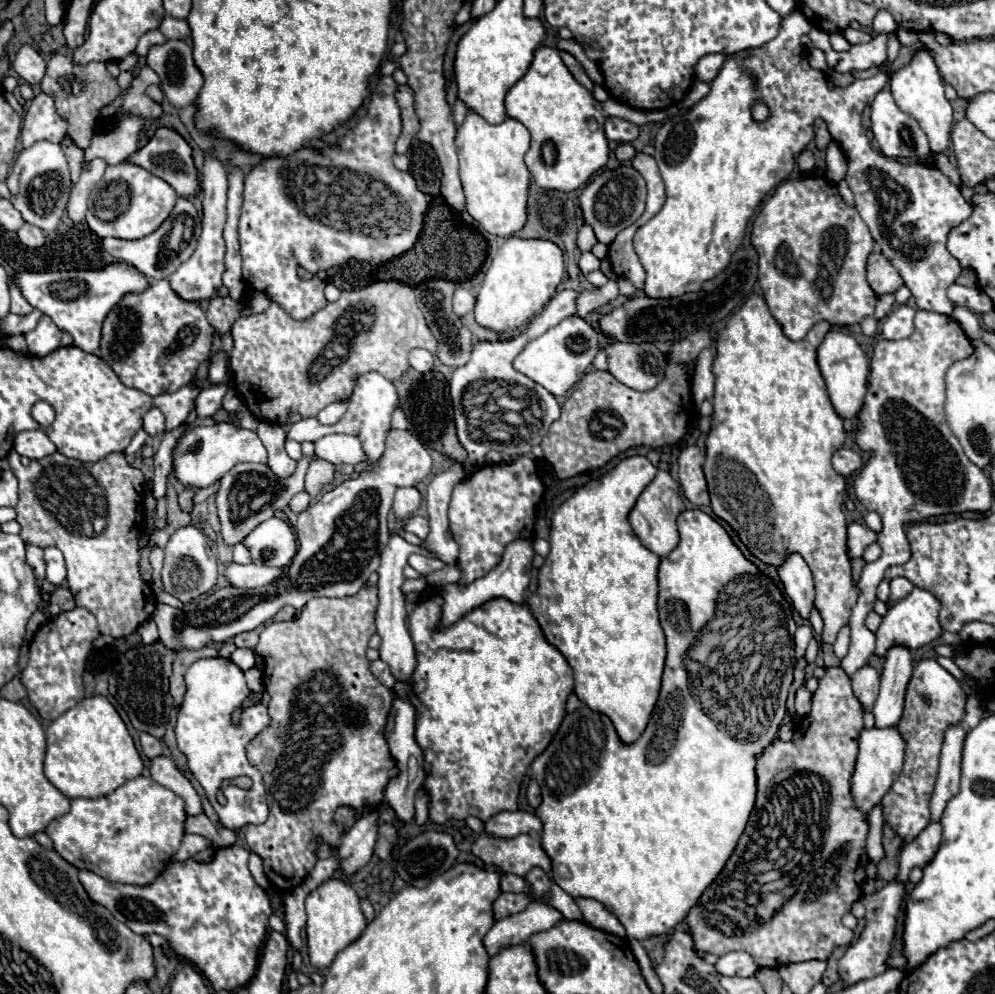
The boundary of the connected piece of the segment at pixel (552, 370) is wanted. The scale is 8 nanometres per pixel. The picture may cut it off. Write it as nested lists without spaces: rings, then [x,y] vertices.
[[[573,315],[573,317],[563,319],[559,325],[551,327],[541,337],[533,339],[517,355],[513,365],[519,373],[527,375],[535,383],[543,385],[549,393],[559,397],[559,395],[565,395],[581,379],[581,375],[587,373],[597,351],[599,351],[599,331],[591,323],[587,323],[585,319]]]

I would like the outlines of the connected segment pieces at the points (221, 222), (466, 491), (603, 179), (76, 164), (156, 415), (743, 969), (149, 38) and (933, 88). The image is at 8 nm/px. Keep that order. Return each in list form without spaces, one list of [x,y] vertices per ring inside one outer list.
[[[211,151],[205,153],[203,163],[203,231],[199,237],[199,245],[195,253],[185,261],[169,279],[171,287],[179,297],[187,301],[201,301],[213,297],[221,285],[221,277],[225,271],[223,255],[225,255],[225,241],[223,241],[223,227],[225,227],[225,201],[227,201],[227,169],[223,163],[213,157]]]
[[[527,455],[483,465],[455,487],[449,505],[449,529],[459,543],[461,587],[487,575],[501,561],[505,545],[517,537],[533,537],[535,505],[543,497],[543,491],[545,485],[537,475],[535,459]]]
[[[617,167],[613,171],[607,169],[595,179],[591,179],[579,201],[581,201],[583,217],[589,225],[593,225],[597,239],[609,245],[621,229],[633,225],[641,217],[645,209],[645,197],[647,197],[647,189],[641,173],[635,171],[633,167]]]
[[[69,135],[63,137],[61,147],[63,147],[63,153],[65,153],[67,163],[69,163],[69,169],[71,169],[71,181],[75,183],[75,181],[79,181],[79,173],[81,173],[81,163],[83,163],[85,151],[79,149],[79,147],[75,145],[75,141],[73,141]]]
[[[153,407],[153,409],[143,417],[143,429],[145,429],[151,437],[161,435],[161,433],[165,431],[165,419],[163,419],[163,413],[161,413],[157,407]]]
[[[725,953],[715,963],[717,973],[721,975],[737,975],[737,977],[753,977],[757,973],[757,965],[749,953]]]
[[[143,35],[143,37],[139,39],[139,43],[137,43],[135,53],[141,55],[141,57],[147,57],[147,51],[149,51],[151,47],[155,47],[155,45],[163,45],[165,41],[167,41],[167,39],[165,39],[163,35]]]
[[[919,51],[913,61],[909,65],[905,65],[903,69],[899,69],[897,73],[891,75],[891,95],[897,103],[897,107],[909,115],[913,115],[921,129],[925,131],[927,139],[929,139],[929,147],[933,153],[943,153],[949,145],[951,139],[951,123],[953,123],[953,109],[951,103],[945,99],[945,91],[943,91],[943,83],[941,83],[941,75],[935,67],[935,61],[931,57],[929,51]]]

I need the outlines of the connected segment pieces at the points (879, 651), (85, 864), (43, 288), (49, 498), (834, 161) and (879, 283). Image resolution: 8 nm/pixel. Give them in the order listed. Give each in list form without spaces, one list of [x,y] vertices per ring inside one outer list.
[[[913,589],[905,599],[901,599],[899,603],[895,603],[887,615],[883,617],[875,637],[877,637],[877,643],[875,643],[875,655],[877,657],[885,657],[885,653],[893,647],[893,645],[901,645],[901,647],[907,647],[907,649],[919,649],[931,641],[935,641],[939,635],[941,635],[941,625],[937,621],[937,615],[939,615],[939,599],[935,595],[931,595],[929,591],[923,591],[923,589]]]
[[[139,775],[123,783],[109,795],[95,797],[95,799],[83,799],[83,797],[71,799],[71,811],[51,821],[45,833],[51,837],[55,851],[77,869],[93,871],[99,877],[113,883],[147,885],[167,867],[167,863],[171,861],[171,855],[179,849],[181,839],[185,835],[183,831],[185,819],[187,815],[185,815],[185,805],[181,797],[177,797],[169,789],[163,789],[151,777]]]
[[[115,261],[103,269],[93,271],[43,271],[43,273],[21,273],[13,281],[21,287],[25,299],[49,315],[61,331],[67,331],[75,345],[87,353],[99,355],[101,325],[107,313],[127,293],[143,293],[149,287],[149,279],[127,261]]]
[[[15,449],[9,451],[7,455],[9,459],[9,465],[15,473],[15,477],[19,479],[19,503],[15,507],[17,511],[17,523],[21,525],[21,539],[25,543],[31,543],[31,545],[37,545],[37,547],[57,547],[61,549],[61,553],[65,555],[65,565],[67,565],[67,583],[69,583],[69,589],[75,597],[75,603],[79,607],[85,607],[87,611],[91,611],[99,623],[99,631],[103,635],[111,635],[111,637],[127,637],[131,635],[141,623],[145,623],[153,611],[155,611],[155,595],[153,595],[153,589],[149,583],[145,583],[139,575],[139,535],[141,535],[141,529],[145,527],[145,511],[143,511],[143,471],[137,469],[137,467],[131,467],[127,461],[125,461],[125,455],[123,453],[115,453],[111,457],[105,457],[103,461],[97,461],[97,463],[83,463],[83,461],[77,461],[77,459],[69,459],[61,453],[51,453],[43,459],[33,459],[29,463],[29,467],[23,467],[21,461],[19,461],[19,455]]]
[[[831,141],[827,147],[827,179],[839,183],[845,177],[845,171],[847,171],[845,153],[835,141]]]
[[[873,251],[869,255],[869,261],[867,261],[867,281],[869,281],[871,289],[877,295],[895,293],[903,285],[903,279],[897,273],[897,269],[879,251]]]

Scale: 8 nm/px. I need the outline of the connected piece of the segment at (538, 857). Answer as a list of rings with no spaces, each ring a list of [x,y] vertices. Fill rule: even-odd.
[[[479,835],[473,843],[473,853],[487,865],[495,865],[505,873],[525,877],[533,867],[551,871],[551,859],[543,851],[541,843],[533,835],[517,835],[501,839],[493,835]]]

